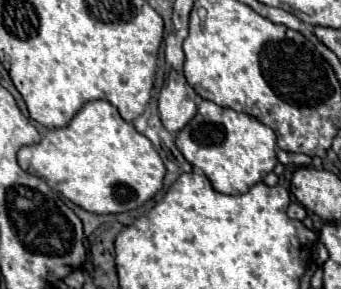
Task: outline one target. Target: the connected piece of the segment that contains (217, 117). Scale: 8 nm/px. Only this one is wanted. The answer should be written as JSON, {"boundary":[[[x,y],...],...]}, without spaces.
{"boundary":[[[201,100],[197,116],[177,134],[177,148],[187,162],[211,180],[213,188],[223,194],[245,194],[253,184],[261,182],[277,164],[275,132],[249,114],[237,114],[221,108],[211,100]]]}

